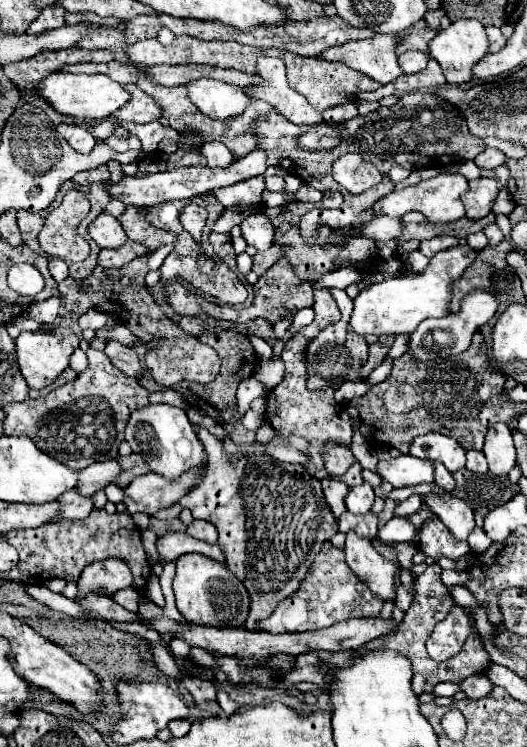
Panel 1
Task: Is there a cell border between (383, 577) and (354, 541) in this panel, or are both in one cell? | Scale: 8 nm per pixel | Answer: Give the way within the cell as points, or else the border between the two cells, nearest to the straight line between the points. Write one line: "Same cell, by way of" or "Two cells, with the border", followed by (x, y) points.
Same cell, by way of (370, 567)

